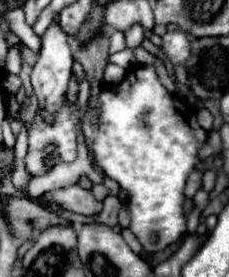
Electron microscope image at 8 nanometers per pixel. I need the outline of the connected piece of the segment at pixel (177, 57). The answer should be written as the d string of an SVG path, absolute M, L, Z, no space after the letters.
M182 30L176 32L166 32L162 36L162 52L166 54L166 58L176 66L176 64L186 64L186 60L190 58L190 40Z

